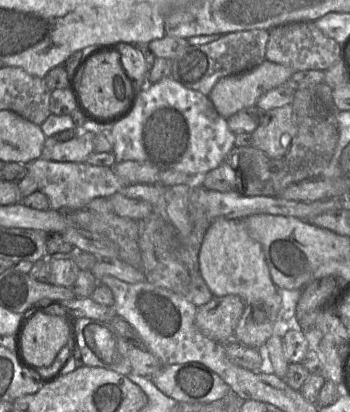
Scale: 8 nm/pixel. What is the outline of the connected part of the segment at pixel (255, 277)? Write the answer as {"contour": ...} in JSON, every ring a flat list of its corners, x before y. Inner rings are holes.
{"contour":[[220,217,211,223,201,244,198,266,200,275,214,297,237,295,245,302,264,302,274,309,272,336,257,349,264,356,264,368,284,379,289,367,284,353,284,335,291,324,283,320,282,298,270,276,262,247,250,236,242,219]]}

